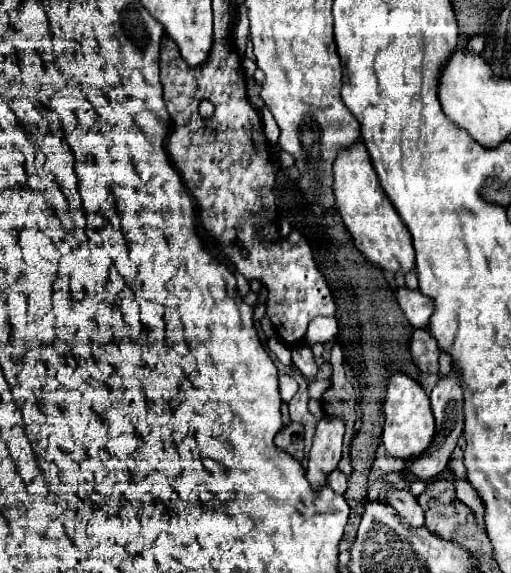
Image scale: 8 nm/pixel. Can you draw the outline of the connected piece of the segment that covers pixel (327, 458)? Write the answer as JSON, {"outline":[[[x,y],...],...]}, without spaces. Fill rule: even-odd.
{"outline":[[[324,416],[318,422],[306,470],[306,478],[314,490],[324,488],[328,474],[338,468],[342,458],[342,436],[344,424],[340,418]]]}

